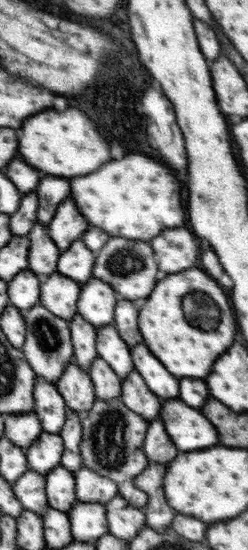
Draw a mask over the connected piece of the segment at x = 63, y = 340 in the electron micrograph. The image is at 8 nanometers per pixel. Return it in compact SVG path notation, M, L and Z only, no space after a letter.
M39 304L31 310L23 309L22 311L30 328L30 334L27 335L23 350L26 352L33 368L36 369L38 376L44 376L47 380L56 383L74 358L70 323L68 320L57 316L43 304Z

